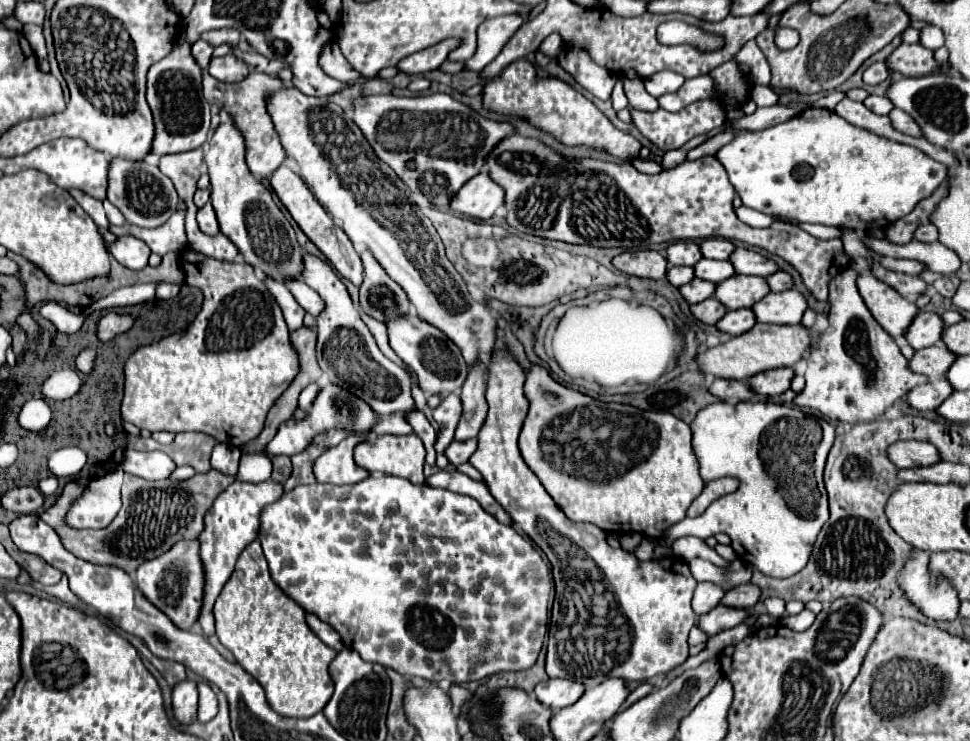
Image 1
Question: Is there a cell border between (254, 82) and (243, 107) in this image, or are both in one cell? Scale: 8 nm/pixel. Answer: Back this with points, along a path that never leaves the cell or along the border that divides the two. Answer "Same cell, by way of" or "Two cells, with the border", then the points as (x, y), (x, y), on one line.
Same cell, by way of (253, 95)

